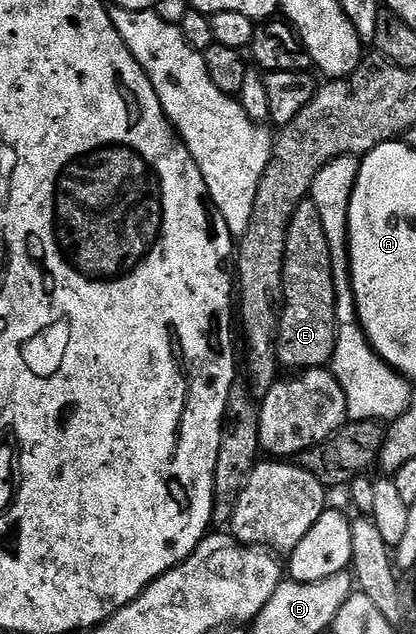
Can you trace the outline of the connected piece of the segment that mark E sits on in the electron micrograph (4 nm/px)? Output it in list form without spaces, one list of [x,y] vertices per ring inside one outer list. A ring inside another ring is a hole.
[[[312,202],[301,203],[292,217],[282,276],[286,279],[286,290],[278,320],[278,362],[290,373],[325,368],[333,360],[338,336],[336,289],[324,221]]]

